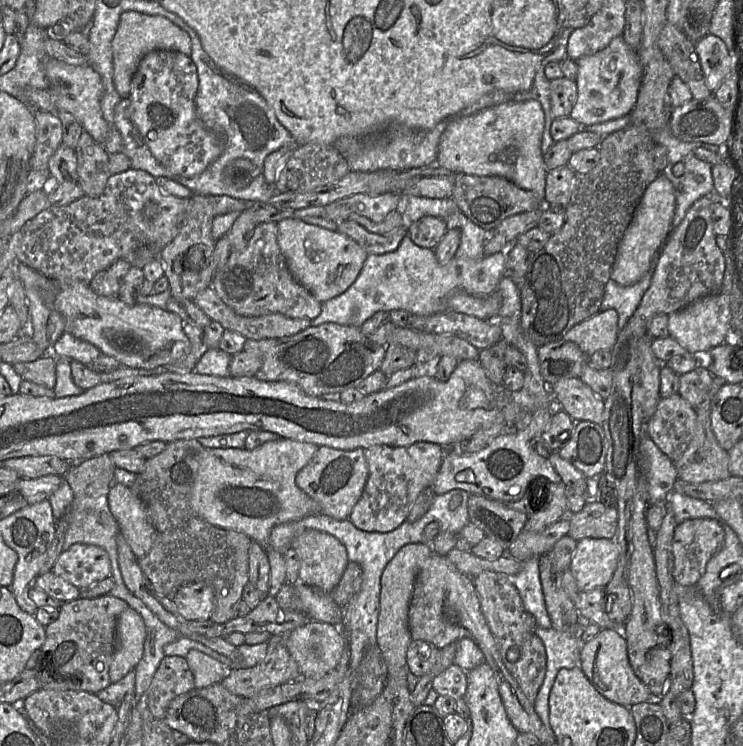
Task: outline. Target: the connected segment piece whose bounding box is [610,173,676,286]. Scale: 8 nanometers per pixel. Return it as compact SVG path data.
M659 173L641 197L633 218L620 240L611 269L610 279L620 286L638 282L649 270L655 252L668 237L675 213L676 197L671 181Z

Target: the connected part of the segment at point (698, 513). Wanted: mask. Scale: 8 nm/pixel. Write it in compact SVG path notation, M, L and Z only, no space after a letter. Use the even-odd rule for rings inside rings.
M681 491L668 493L665 503L672 510L676 524L696 518L718 519L712 503L689 497Z

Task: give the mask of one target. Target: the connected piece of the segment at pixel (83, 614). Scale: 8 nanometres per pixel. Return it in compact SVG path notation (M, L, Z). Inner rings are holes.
M104 595L79 597L63 602L55 621L45 627L42 659L36 669L46 671L56 680L69 679L80 691L96 694L109 686L109 667L116 648L119 615L129 607L122 599ZM40 665L40 666L39 666Z

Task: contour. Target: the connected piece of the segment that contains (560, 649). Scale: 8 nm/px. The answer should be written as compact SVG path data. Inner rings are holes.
M534 627L534 633L542 641L546 653L546 673L533 703L534 710L547 730L549 724L549 694L558 671L579 667L579 652L583 643L573 634L565 634L553 627Z

